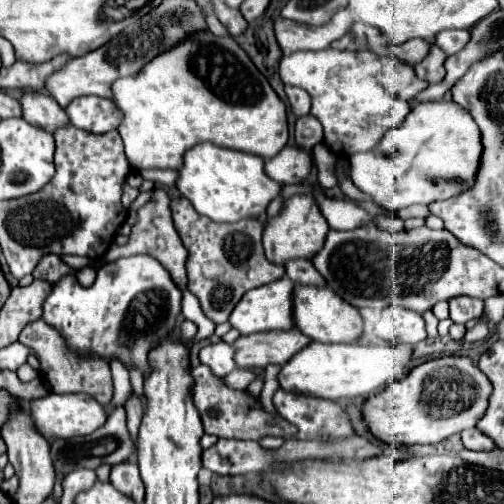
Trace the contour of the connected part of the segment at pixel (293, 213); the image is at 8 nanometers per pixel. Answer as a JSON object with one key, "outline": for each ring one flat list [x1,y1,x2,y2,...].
{"outline":[[311,184,309,188,311,188,309,192,297,194,285,200,281,212,267,220,265,230,263,230,263,248,269,262,285,264,291,258,313,258,321,250,325,236,329,232,329,224,323,218,317,198,315,198,315,194,319,192,319,184]]}

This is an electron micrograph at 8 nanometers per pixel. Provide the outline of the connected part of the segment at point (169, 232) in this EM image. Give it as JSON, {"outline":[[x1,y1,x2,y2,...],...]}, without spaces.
{"outline":[[155,188,153,190,153,200,149,204,145,204,141,210,139,210,139,216,137,216,137,224,133,226,131,230,131,236,129,236,129,242,125,246,111,246,111,250,105,254,105,258,111,262,111,260,117,260,121,256,133,256,133,254,149,254,153,258,157,258,163,268,171,274,175,286,185,292,187,290,187,272,185,272,185,262,187,262,187,250,173,226,173,218,171,218,171,208,169,208,169,196]]}

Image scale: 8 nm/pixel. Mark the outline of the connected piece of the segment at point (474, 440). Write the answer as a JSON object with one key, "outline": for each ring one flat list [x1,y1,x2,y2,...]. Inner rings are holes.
{"outline":[[477,428,463,430,461,440,467,450,493,450,495,448,495,444,485,434,481,434]]}

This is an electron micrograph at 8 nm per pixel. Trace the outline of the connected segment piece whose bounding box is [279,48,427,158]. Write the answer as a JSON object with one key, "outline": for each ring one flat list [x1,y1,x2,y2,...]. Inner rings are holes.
{"outline":[[325,48,321,52,293,52,279,62,279,76,285,86,297,86,311,96,311,114,323,126,323,142,337,158,373,150,387,130,397,128,409,114,409,100,427,88,415,70,395,58,381,58,371,52,341,52]]}

